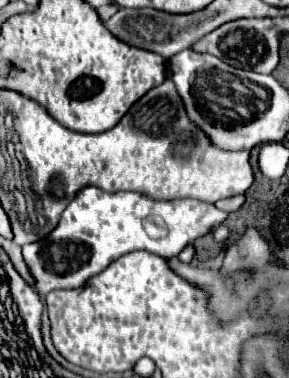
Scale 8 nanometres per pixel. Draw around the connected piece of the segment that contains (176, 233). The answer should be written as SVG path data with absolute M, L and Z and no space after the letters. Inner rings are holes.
M97 188L81 190L63 210L57 228L43 240L23 246L23 260L35 280L37 294L59 288L81 288L109 262L133 250L147 250L171 260L185 246L223 224L227 214L207 202L153 202L141 194L105 194Z

